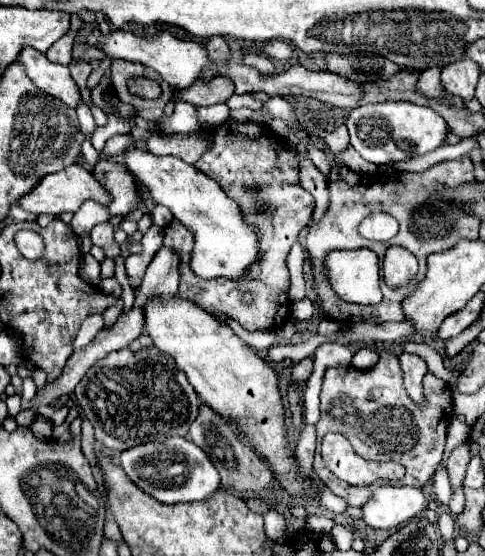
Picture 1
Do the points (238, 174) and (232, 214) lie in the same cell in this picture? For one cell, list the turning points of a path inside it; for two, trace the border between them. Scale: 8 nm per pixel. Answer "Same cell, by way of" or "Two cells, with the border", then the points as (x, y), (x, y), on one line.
Two cells, with the border (259, 244), (258, 230), (256, 226), (250, 225), (244, 219), (240, 205), (222, 191), (217, 181), (208, 177), (199, 169)

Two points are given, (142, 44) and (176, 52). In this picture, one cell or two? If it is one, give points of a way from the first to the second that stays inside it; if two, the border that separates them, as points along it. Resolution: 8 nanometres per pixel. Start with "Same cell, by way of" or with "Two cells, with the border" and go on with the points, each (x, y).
Same cell, by way of (159, 46)

